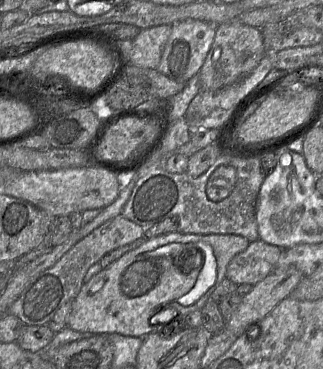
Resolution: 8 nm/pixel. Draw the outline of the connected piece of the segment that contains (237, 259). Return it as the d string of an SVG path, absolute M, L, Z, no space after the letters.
M261 240L251 242L247 249L232 258L227 267L226 278L236 285L256 285L275 268L282 254L280 247Z

